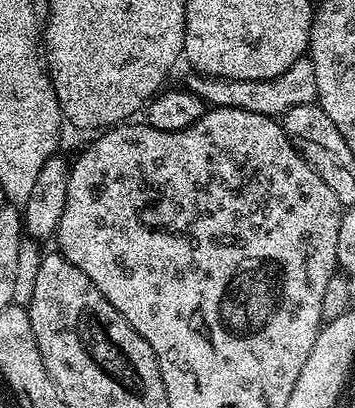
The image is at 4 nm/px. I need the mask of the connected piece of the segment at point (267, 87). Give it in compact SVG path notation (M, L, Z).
M310 57L299 58L281 76L269 80L229 80L228 78L209 78L191 76L185 82L186 89L202 98L208 107L228 106L241 108L245 112L257 112L261 116L278 119L287 114L289 108L297 108L301 104L312 104L316 101L317 76L313 76L313 64Z

